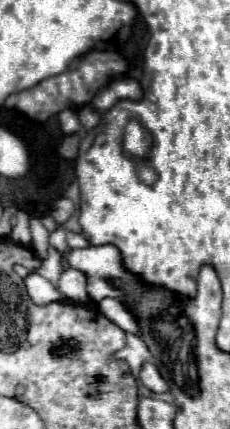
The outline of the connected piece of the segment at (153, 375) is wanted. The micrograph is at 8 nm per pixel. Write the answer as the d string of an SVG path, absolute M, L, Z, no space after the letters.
M150 362L142 366L142 370L140 370L140 380L142 380L142 384L144 384L148 390L152 390L154 394L168 392L166 380L160 376L158 368L154 368L154 364L150 364Z

